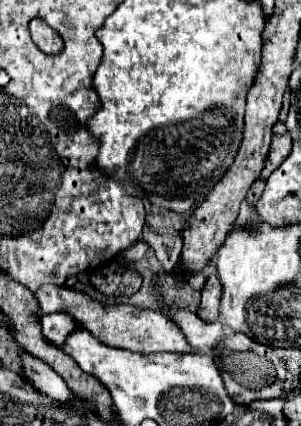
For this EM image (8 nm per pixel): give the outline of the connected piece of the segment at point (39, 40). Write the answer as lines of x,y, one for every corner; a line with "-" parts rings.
42,20
30,22
30,34
32,34
34,44
46,54
56,54
56,50
60,48
58,33
56,30
52,30
48,24
44,24

